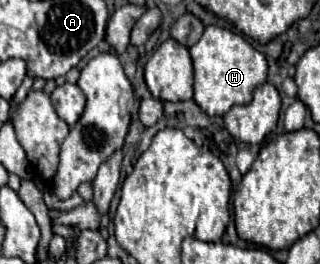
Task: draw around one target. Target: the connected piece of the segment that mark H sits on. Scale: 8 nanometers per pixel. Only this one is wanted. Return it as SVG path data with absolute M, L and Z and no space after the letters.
M206 26L202 38L190 48L194 64L194 102L208 116L224 116L232 106L244 106L258 84L266 82L268 64L240 34L228 28Z

